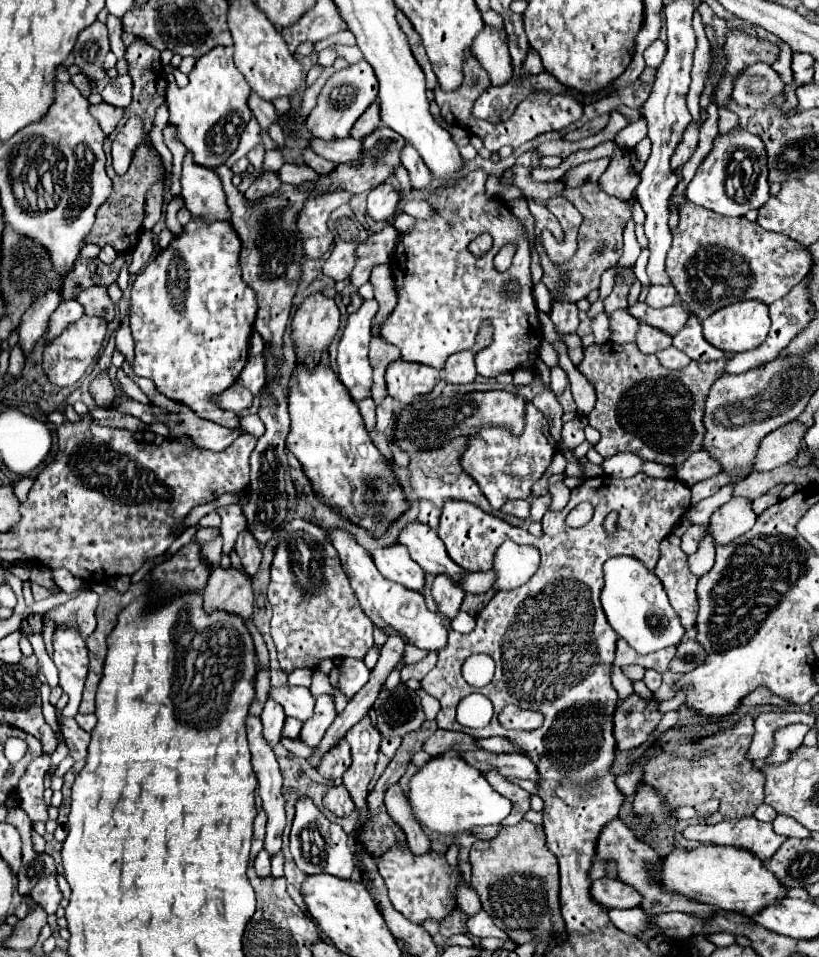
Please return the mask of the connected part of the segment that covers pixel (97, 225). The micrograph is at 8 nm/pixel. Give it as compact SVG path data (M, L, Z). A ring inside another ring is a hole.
M155 157L155 161L151 161L151 169L147 163L133 163L123 177L117 177L117 173L111 169L111 161L107 163L107 175L113 181L113 191L111 191L107 203L103 207L99 207L97 219L95 219L93 229L87 237L87 243L91 241L91 243L97 243L99 247L109 243L117 249L117 253L125 253L137 245L137 237L139 237L141 223L145 217L145 195L149 191L149 173L151 173L151 187L153 187L159 179L157 157Z

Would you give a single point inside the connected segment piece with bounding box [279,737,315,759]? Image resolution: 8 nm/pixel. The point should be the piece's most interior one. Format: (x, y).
(296, 746)

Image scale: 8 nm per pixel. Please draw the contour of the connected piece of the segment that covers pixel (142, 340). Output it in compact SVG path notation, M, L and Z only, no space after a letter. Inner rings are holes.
M191 217L191 221L183 225L183 231L173 237L169 247L165 247L141 273L137 273L131 287L129 317L135 339L135 375L151 379L169 399L187 403L201 419L209 419L231 429L239 425L239 417L217 409L211 399L239 379L239 373L249 357L249 335L253 331L257 301L255 291L241 277L243 271L239 265L239 253L241 243L231 225L225 221L205 223L205 219Z

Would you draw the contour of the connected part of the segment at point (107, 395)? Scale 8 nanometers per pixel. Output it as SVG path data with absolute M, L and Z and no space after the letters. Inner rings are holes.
M101 373L97 375L93 381L91 381L91 393L97 401L97 405L109 405L111 399L115 397L115 391L113 391L113 385L111 385L111 379Z

